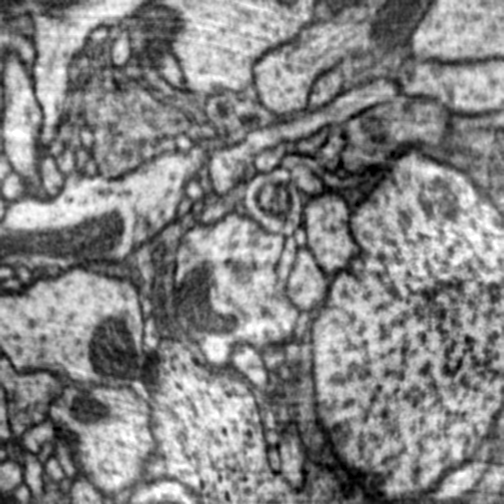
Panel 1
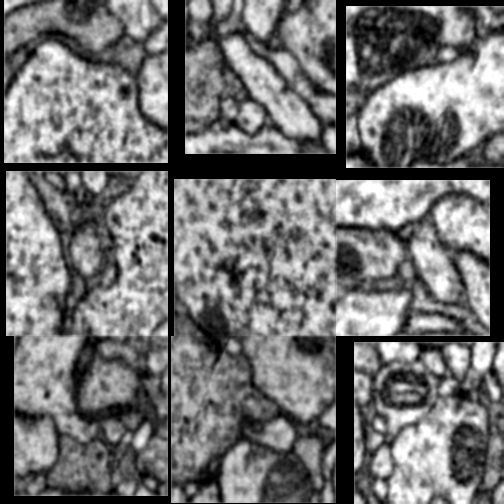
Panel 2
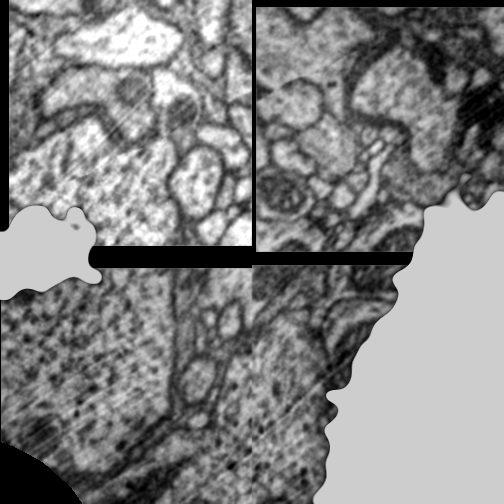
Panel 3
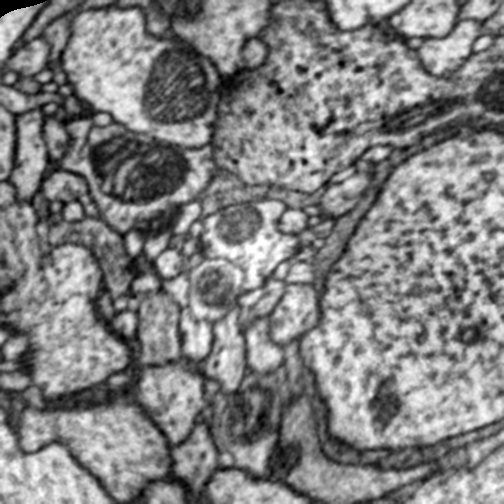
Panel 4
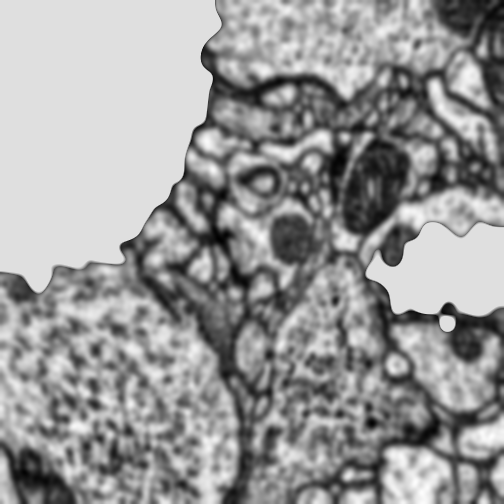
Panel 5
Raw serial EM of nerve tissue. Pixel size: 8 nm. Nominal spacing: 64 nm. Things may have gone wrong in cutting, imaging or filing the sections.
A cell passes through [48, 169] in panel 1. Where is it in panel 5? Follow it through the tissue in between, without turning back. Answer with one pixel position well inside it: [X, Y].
[407, 106]

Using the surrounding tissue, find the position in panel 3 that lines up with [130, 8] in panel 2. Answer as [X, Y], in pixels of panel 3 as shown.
[179, 115]

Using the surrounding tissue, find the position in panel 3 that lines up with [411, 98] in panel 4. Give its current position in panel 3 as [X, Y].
[198, 473]

